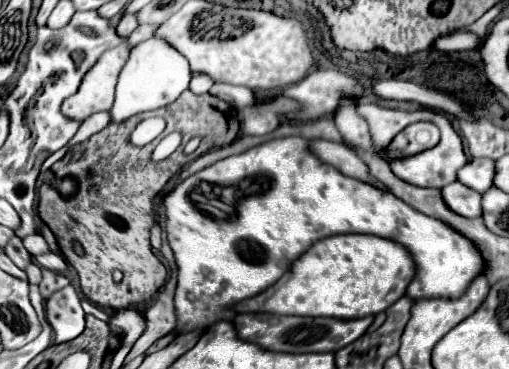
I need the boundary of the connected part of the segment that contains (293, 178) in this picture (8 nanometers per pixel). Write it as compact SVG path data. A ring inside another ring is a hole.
M300 136L266 140L244 154L228 156L214 166L200 170L172 190L164 198L164 206L168 214L168 242L180 270L174 298L178 314L176 328L180 334L196 328L204 330L216 320L232 320L232 304L252 298L272 286L284 274L290 260L298 260L314 242L334 234L374 234L404 244L412 252L418 268L406 290L412 300L456 300L456 296L464 296L464 288L468 288L468 284L472 284L472 280L476 280L476 276L480 276L488 266L478 244L468 240L462 232L456 232L456 228L452 230L442 220L434 220L432 216L414 210L400 198L390 196L390 192L380 192L380 188L372 188L372 184L364 184L362 180L348 178L338 170L324 166L308 150L308 140Z

